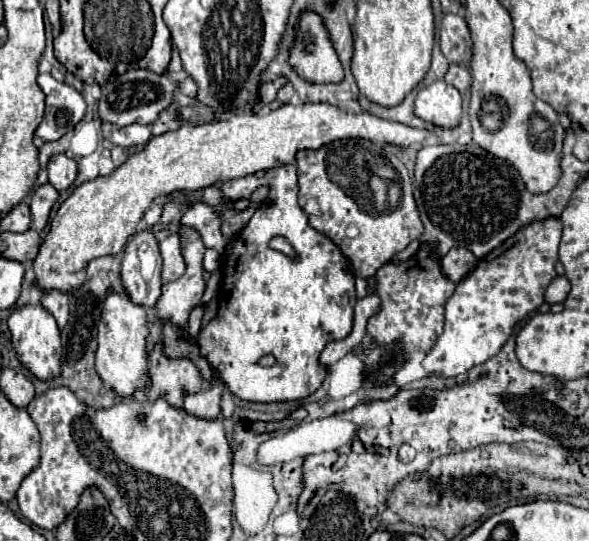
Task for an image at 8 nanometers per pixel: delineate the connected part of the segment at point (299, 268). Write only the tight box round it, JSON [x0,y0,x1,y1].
[198,163,358,403]

